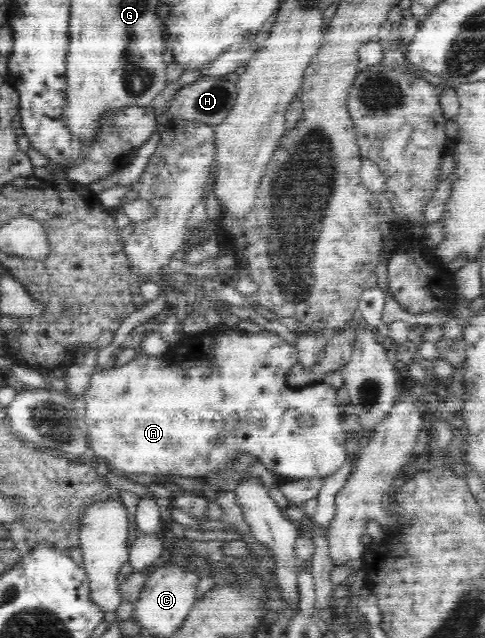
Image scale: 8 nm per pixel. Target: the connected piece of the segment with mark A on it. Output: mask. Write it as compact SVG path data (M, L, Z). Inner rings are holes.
M224 325L218 328L209 328L208 330L197 334L195 341L189 341L187 345L178 345L175 349L170 349L165 354L159 356L139 355L130 362L115 368L110 364L105 366L101 372L95 372L89 380L89 385L85 389L81 400L86 403L85 412L81 414L81 420L91 442L90 448L94 454L106 459L107 463L113 465L114 469L123 474L139 475L166 475L171 479L185 477L207 477L213 471L220 470L228 466L240 453L251 453L263 463L263 466L269 471L277 473L279 478L284 481L311 479L315 477L327 478L346 463L347 450L346 435L342 427L342 421L339 414L339 402L337 401L337 390L317 381L303 387L291 387L285 380L286 371L289 371L293 365L298 363L296 360L297 348L293 338L283 331L262 331L258 333L229 329ZM301 415L311 415L314 419L311 427L311 435L297 435L297 417Z

